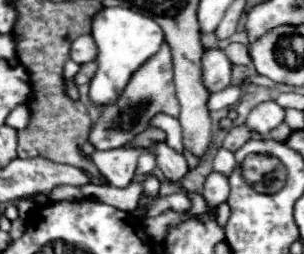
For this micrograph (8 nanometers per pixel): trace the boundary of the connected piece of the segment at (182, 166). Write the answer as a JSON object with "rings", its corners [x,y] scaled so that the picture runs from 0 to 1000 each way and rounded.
{"rings":[[[513,563],[500,579],[500,594],[513,602],[513,634],[520,634],[520,657],[533,665],[533,681],[546,689],[546,705],[559,713],[592,713],[612,697],[618,681],[618,642],[605,626],[599,602],[572,594],[553,563]]]}

